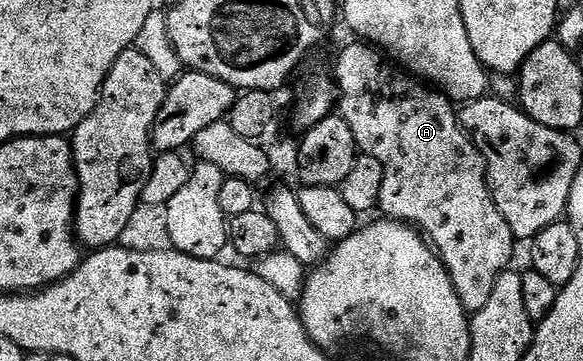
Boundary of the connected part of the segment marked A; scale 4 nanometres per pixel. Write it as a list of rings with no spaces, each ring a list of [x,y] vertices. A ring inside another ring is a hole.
[[[361,40],[354,41],[354,43],[354,46],[347,47],[337,58],[335,86],[339,91],[339,113],[341,117],[347,120],[347,124],[351,128],[351,132],[357,141],[358,151],[367,156],[375,156],[375,160],[379,160],[379,164],[383,164],[385,179],[383,180],[383,192],[381,193],[380,213],[385,213],[382,215],[386,219],[403,222],[416,228],[428,239],[432,249],[437,251],[437,257],[447,268],[459,300],[470,315],[475,315],[479,312],[479,308],[486,306],[487,300],[495,288],[495,280],[499,280],[499,276],[504,270],[510,269],[512,262],[509,261],[513,258],[513,245],[515,245],[511,228],[507,224],[507,220],[503,220],[503,212],[499,212],[497,201],[493,199],[493,191],[489,185],[489,167],[485,165],[479,148],[470,140],[469,133],[462,128],[458,111],[445,93],[432,85],[426,84],[424,81],[410,76],[408,73],[398,72],[394,63],[382,51],[372,45]]]

